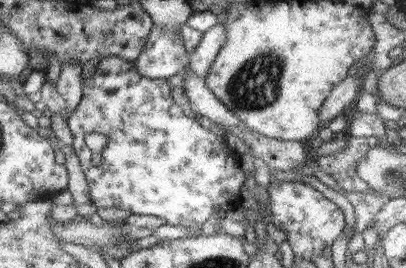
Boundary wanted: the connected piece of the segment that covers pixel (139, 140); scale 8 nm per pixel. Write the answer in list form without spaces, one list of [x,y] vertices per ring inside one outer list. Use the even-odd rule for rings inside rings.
[[[117,56],[101,58],[97,71],[84,79],[79,105],[67,117],[74,137],[72,146],[89,184],[90,203],[95,207],[119,207],[132,215],[157,217],[165,220],[167,225],[185,227],[195,236],[213,236],[222,231],[221,220],[226,212],[241,206],[239,194],[246,177],[239,169],[238,155],[226,140],[203,128],[198,117],[173,101],[171,88],[166,79],[143,77],[134,62]],[[87,133],[103,133],[108,139],[99,165],[92,165],[93,153],[85,144]]]

